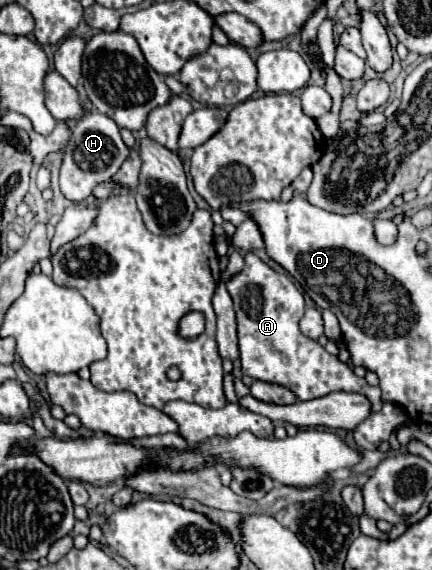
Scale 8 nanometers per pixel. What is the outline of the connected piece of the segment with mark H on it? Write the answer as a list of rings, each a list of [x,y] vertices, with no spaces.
[[[100,112],[86,114],[72,126],[72,134],[66,144],[64,160],[60,166],[60,190],[66,198],[74,202],[84,202],[92,196],[92,190],[98,184],[110,180],[120,170],[128,156],[130,148],[124,144],[118,124],[110,116],[104,116]]]

